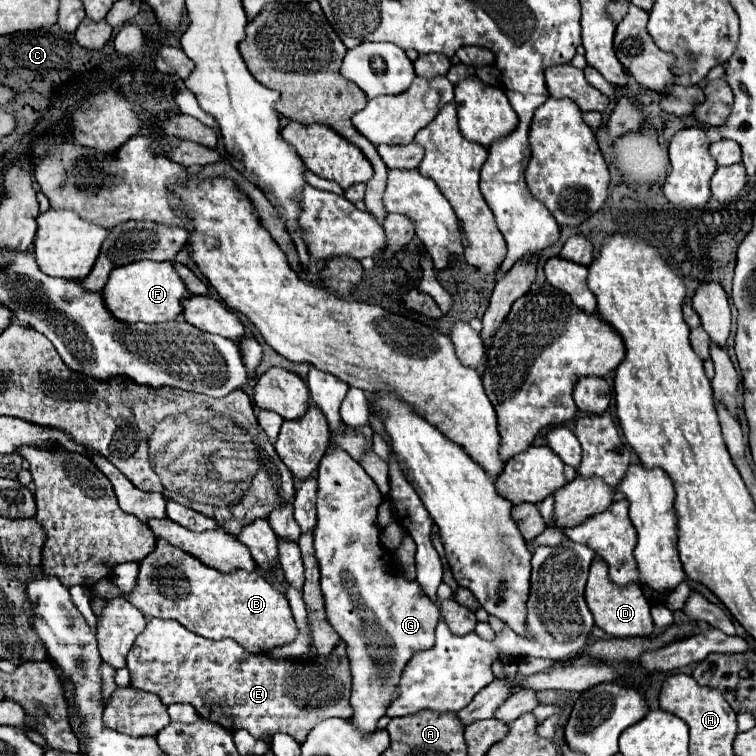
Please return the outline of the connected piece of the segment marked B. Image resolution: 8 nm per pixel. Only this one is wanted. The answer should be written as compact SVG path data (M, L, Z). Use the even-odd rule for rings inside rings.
M158 540L156 550L140 562L136 586L124 600L148 618L178 620L184 628L210 640L232 638L252 654L264 654L274 644L286 644L296 636L296 624L286 596L266 578L248 570L228 574L214 570L166 540Z

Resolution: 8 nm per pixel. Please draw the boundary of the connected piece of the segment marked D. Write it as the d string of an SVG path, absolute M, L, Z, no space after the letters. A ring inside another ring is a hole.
M594 558L590 566L590 576L586 584L586 602L594 616L596 626L600 626L606 634L614 638L632 638L632 636L652 636L654 622L650 616L650 602L644 592L634 586L618 586L608 578L608 566L602 558Z

